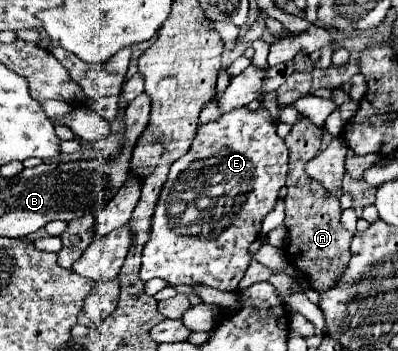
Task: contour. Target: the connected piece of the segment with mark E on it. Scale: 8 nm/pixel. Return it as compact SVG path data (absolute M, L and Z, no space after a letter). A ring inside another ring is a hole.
M242 107L242 109L238 109L238 111L224 113L224 115L220 115L216 121L210 121L210 123L198 127L190 151L188 151L184 157L180 157L176 163L172 163L170 173L168 173L168 179L166 179L166 183L162 185L160 197L158 197L158 201L156 201L154 215L152 215L152 219L150 219L150 239L146 241L146 245L144 245L144 249L142 249L142 279L148 281L148 279L154 279L154 277L160 277L160 279L164 279L168 285L202 283L202 285L208 285L208 287L214 287L214 289L220 289L220 291L234 291L234 287L238 287L238 283L240 283L240 279L244 277L246 267L248 267L248 263L250 263L250 259L252 259L248 247L252 245L252 241L258 239L258 235L260 235L260 223L262 223L264 215L274 209L274 205L276 205L276 201L278 201L278 195L280 195L280 189L284 187L286 171L288 171L288 149L286 149L284 139L278 137L278 133L276 133L276 121L272 119L272 115L270 115L268 109L250 111L250 109ZM176 207L184 207L184 211L182 211L182 213L176 213L176 211L178 211Z

